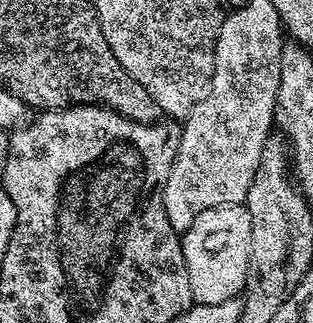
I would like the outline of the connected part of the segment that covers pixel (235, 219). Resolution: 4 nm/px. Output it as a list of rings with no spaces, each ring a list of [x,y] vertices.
[[[244,203],[202,211],[191,227],[183,230],[184,262],[195,304],[226,303],[243,294],[248,284],[251,234],[250,211]]]

